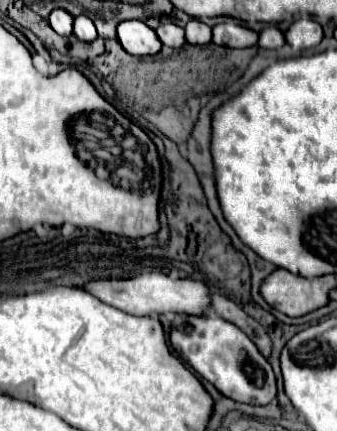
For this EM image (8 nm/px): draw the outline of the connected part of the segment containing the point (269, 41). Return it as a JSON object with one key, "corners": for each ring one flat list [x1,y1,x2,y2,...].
{"corners":[[269,25,261,31,259,47,263,47,263,49,281,49,283,45,285,45,285,35,275,25]]}

